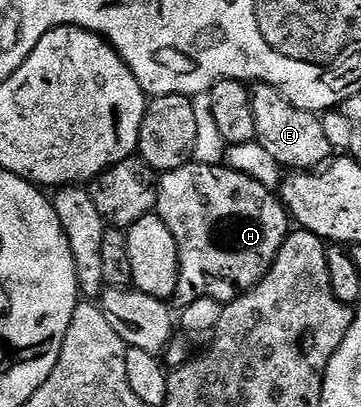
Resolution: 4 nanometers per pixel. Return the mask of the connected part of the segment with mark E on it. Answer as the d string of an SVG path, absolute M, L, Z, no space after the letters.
M265 82L251 90L251 112L255 112L255 140L267 148L270 156L289 172L313 172L324 167L334 157L331 140L323 132L320 117L314 111L295 108L281 97L281 91Z

